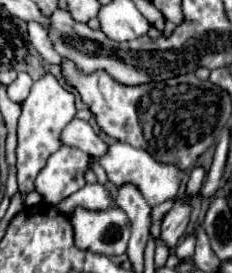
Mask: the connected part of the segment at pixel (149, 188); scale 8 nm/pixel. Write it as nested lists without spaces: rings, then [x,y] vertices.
[[[115,142],[109,146],[109,154],[99,158],[101,166],[105,168],[109,180],[117,186],[125,184],[125,182],[133,182],[141,194],[145,196],[145,200],[149,204],[161,204],[165,200],[173,200],[179,192],[181,186],[181,172],[179,168],[173,168],[173,164],[161,164],[159,160],[153,160],[153,156],[149,156],[149,152],[133,148],[125,142]]]

